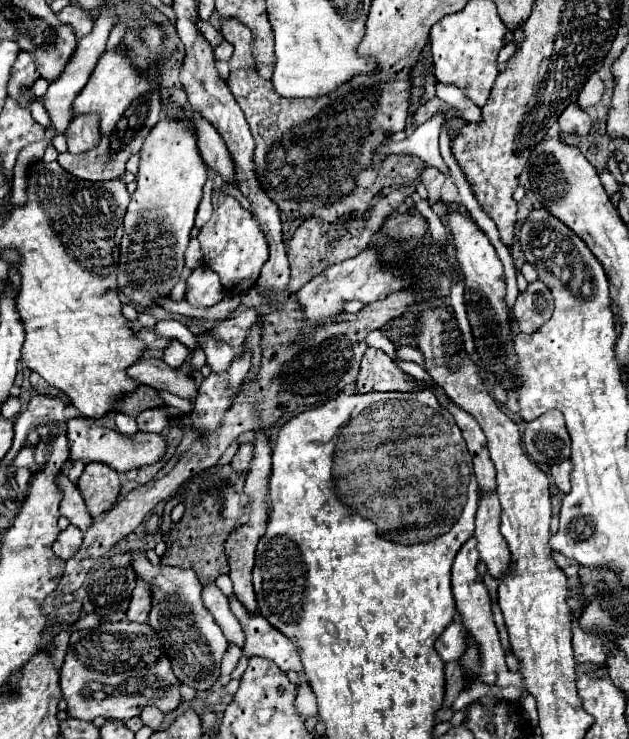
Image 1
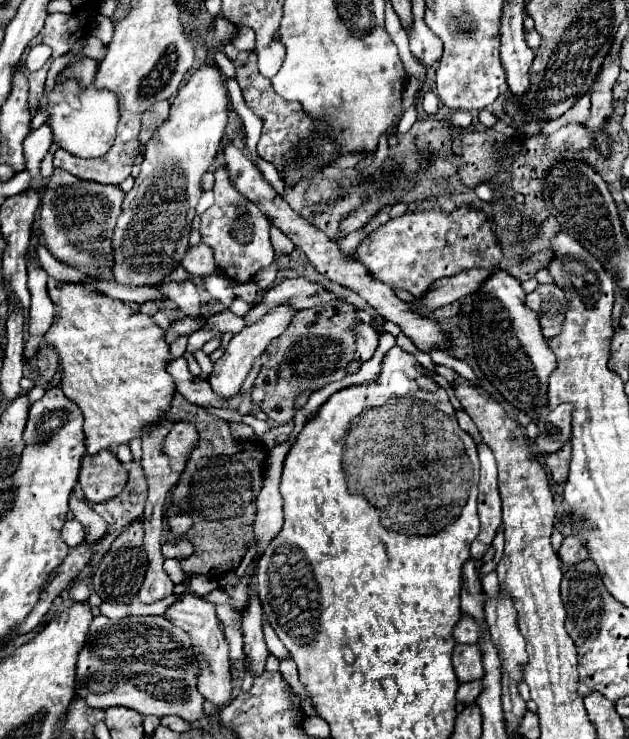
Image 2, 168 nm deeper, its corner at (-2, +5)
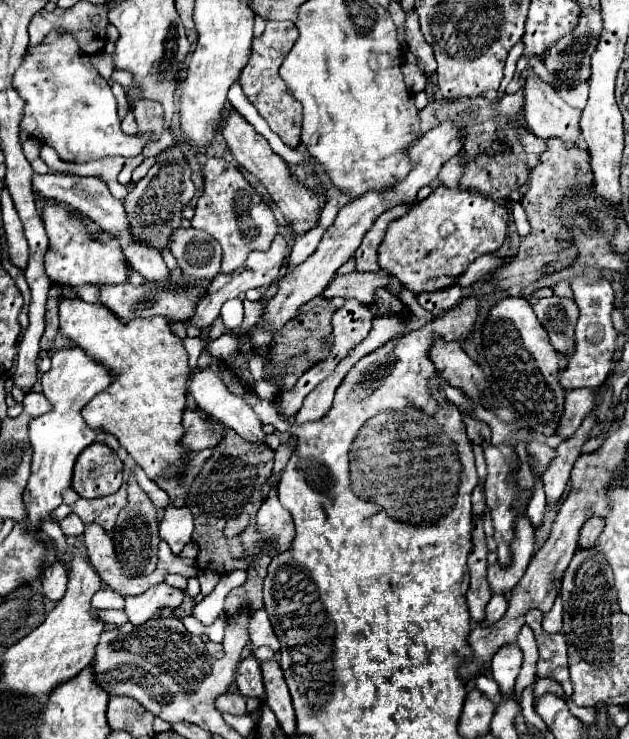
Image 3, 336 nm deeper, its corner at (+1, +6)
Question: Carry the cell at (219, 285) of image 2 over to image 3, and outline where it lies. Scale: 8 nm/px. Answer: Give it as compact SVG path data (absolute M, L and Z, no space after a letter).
M239 298L229 300L221 308L221 320L227 328L237 328L243 322L243 304Z

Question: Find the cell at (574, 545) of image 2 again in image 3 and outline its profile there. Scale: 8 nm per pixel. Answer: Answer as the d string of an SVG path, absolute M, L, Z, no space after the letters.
M591 518L583 524L583 528L579 530L579 548L587 550L593 548L597 542L597 536L601 534L601 518Z

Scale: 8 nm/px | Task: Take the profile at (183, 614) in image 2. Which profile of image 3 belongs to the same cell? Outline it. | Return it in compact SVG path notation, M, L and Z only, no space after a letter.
M225 692L215 701L216 708L224 712L233 712L233 714L245 714L245 698L237 692Z

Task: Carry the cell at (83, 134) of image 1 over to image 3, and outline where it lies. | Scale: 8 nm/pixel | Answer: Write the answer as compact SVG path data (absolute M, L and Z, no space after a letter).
M49 34L33 54L27 52L21 70L17 70L13 78L13 86L17 86L21 98L25 98L21 130L53 146L61 160L95 162L107 156L137 156L147 140L155 140L154 134L139 138L121 132L117 102L107 80L91 66L89 56L77 50L77 42L73 42L69 34Z

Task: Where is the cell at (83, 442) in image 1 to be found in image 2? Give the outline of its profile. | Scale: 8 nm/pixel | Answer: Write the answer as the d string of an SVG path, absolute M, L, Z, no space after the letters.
M180 421L172 425L166 441L164 441L164 451L168 457L176 459L180 455L188 455L194 447L198 445L198 431L192 423Z

